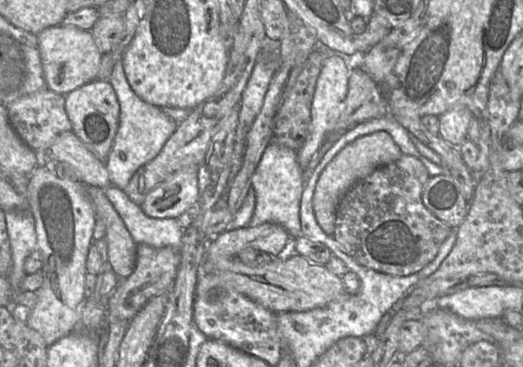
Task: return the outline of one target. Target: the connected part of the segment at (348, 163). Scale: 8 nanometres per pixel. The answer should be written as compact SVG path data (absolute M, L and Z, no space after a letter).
M376 131L356 138L344 146L321 172L314 189L312 206L322 230L332 236L335 230L336 212L342 197L358 181L370 175L376 168L401 157L398 145L385 131Z

